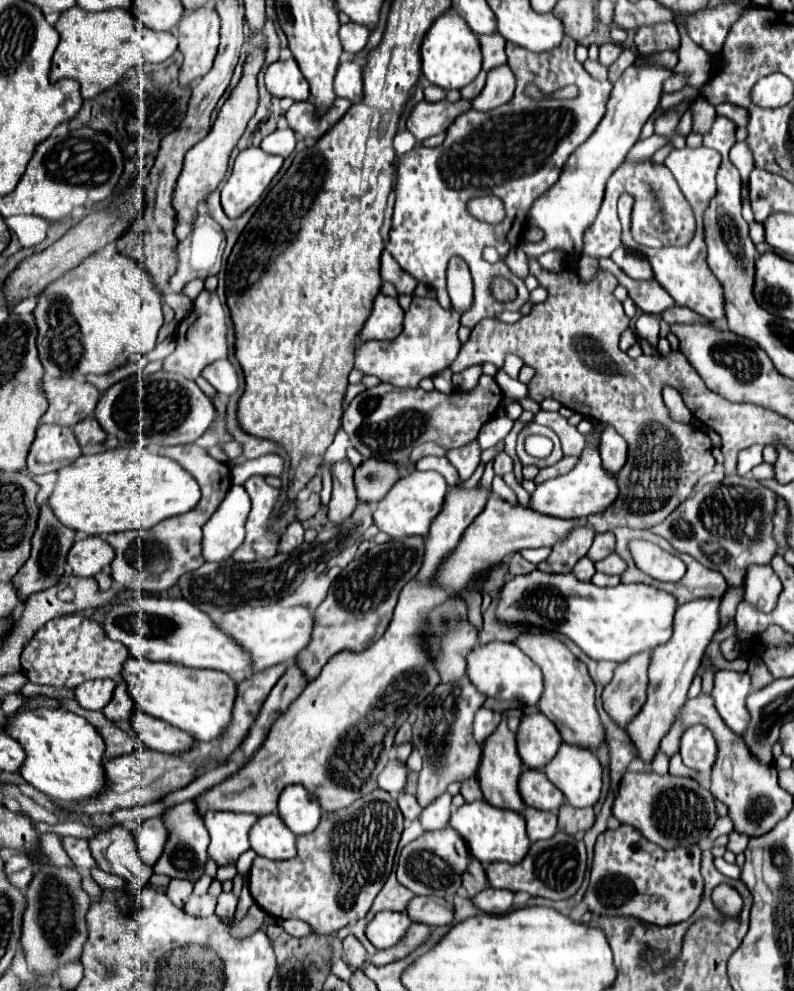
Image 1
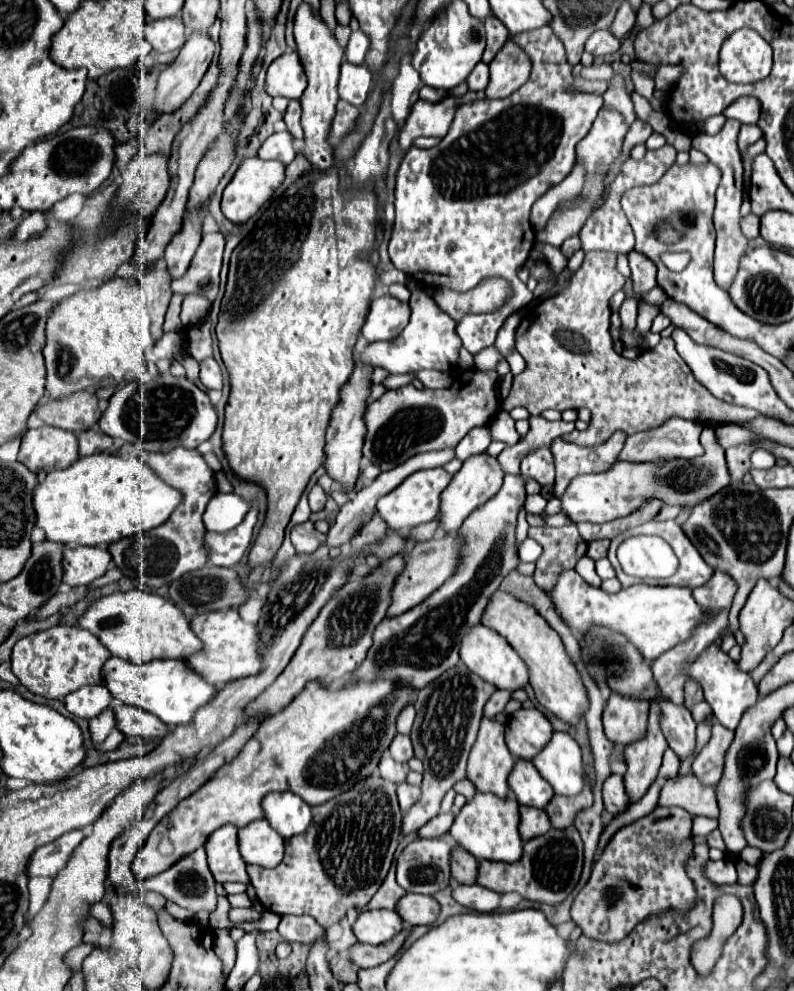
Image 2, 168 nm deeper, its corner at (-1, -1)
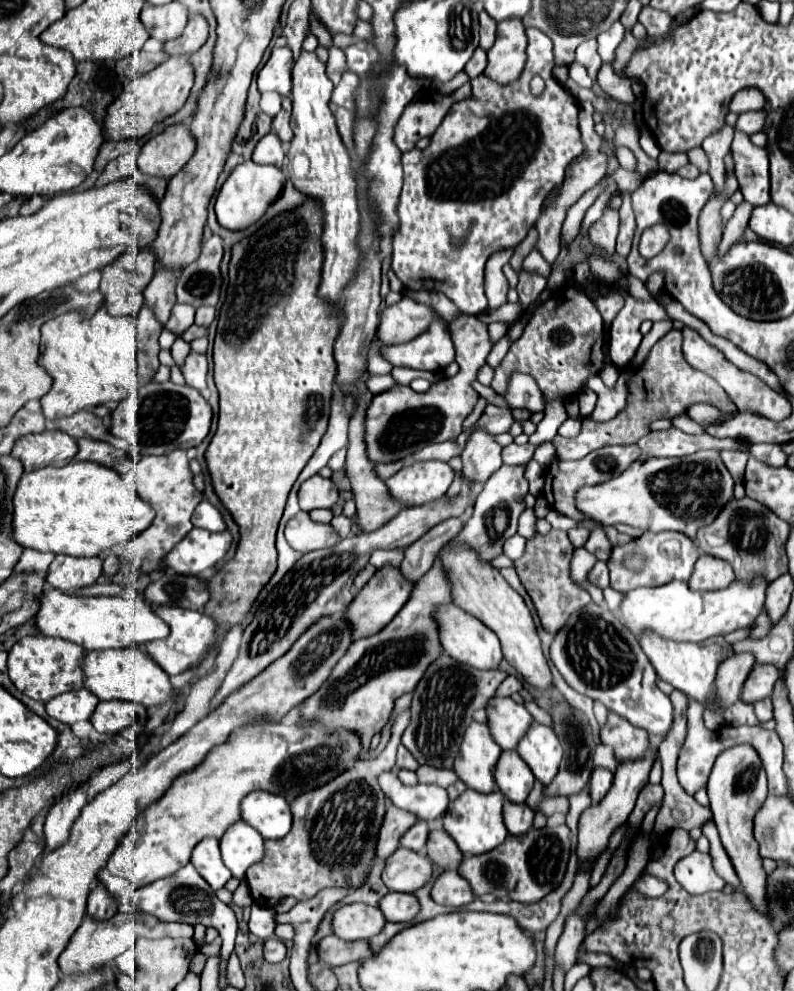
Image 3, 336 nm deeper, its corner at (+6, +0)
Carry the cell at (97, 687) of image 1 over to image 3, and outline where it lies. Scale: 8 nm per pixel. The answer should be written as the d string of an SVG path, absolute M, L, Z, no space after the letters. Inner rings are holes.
M79 689L79 691L69 691L69 693L61 693L61 695L53 697L51 701L45 703L45 711L49 717L53 717L57 721L61 721L65 725L73 725L77 721L91 719L97 703L99 703L99 699L93 693Z

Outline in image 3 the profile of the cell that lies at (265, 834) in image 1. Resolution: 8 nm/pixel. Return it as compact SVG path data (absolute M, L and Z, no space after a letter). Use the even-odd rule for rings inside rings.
M245 821L233 823L219 839L221 857L235 879L245 879L245 871L263 859L263 837Z

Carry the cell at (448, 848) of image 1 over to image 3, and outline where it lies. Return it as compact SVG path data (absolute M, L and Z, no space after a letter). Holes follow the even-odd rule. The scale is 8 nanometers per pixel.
M399 847L385 863L383 883L391 891L413 893L431 879L431 861L411 849Z

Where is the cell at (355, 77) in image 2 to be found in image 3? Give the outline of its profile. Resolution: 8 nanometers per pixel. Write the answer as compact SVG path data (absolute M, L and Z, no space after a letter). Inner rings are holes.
M345 71L341 83L333 89L331 101L335 105L339 105L339 107L345 107L349 111L355 111L355 89L357 89L357 85L361 85L361 79L355 73Z

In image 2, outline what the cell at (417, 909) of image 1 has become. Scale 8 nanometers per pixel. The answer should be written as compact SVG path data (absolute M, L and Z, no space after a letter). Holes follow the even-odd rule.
M406 894L398 900L398 914L410 926L430 926L436 922L440 914L440 904L432 896L422 894Z

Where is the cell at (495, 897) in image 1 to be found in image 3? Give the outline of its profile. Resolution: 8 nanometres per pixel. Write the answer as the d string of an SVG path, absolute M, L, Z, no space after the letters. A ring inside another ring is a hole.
M443 871L431 889L431 897L439 905L447 907L463 907L475 899L469 883L457 871Z

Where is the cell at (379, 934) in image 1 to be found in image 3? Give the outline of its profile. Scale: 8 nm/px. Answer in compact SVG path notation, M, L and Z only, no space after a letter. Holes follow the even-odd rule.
M363 903L343 905L333 913L331 929L341 939L371 939L381 933L385 925L385 917L379 907L369 907Z

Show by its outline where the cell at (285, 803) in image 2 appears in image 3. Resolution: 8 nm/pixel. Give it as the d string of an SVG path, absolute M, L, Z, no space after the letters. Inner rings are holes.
M253 791L241 801L241 819L265 839L281 839L291 829L289 803L281 795Z

